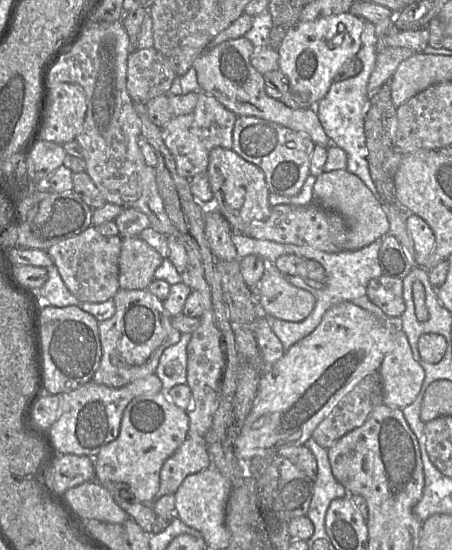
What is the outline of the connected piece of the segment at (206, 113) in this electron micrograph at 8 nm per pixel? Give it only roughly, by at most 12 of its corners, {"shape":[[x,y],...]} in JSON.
{"shape":[[199,91],[162,137],[177,173],[207,172],[213,148],[232,149],[237,116]]}

